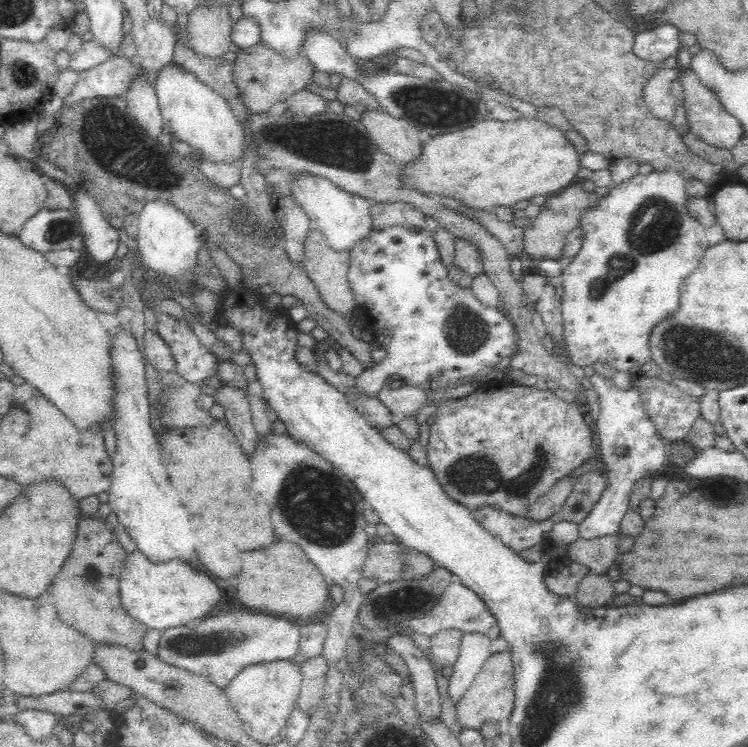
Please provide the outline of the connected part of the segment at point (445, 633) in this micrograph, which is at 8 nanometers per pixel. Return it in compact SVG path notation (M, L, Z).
M456 629L441 630L431 637L430 654L434 668L442 674L443 668L452 667L460 654L463 632Z

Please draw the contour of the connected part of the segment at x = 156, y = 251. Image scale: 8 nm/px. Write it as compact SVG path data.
M158 199L147 202L139 215L138 236L136 238L138 259L142 266L156 272L161 278L172 278L194 281L196 276L196 256L201 250L199 227L191 223L186 215L174 205Z

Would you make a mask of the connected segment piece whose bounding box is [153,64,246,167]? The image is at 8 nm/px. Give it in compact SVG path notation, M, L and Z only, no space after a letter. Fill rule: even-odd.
M169 64L159 71L155 80L155 92L165 124L170 124L177 140L202 150L202 159L217 163L232 163L241 167L245 155L245 130L232 113L227 101L208 85L199 81L194 73Z

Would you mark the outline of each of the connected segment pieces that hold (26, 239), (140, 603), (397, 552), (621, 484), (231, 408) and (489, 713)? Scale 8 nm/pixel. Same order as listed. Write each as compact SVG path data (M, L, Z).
M43 206L24 222L18 235L28 248L46 254L78 246L81 228L74 210Z
M140 549L127 554L120 574L119 593L124 610L132 618L161 632L213 614L214 604L222 598L218 584L206 572L196 570L180 558L154 562Z
M390 542L372 543L368 555L362 562L361 577L382 585L401 578L403 550Z
M590 371L588 376L593 390L599 396L593 416L599 437L599 460L607 473L607 487L586 520L578 524L579 538L584 539L616 535L629 510L632 484L638 478L649 478L650 475L661 472L666 464L665 440L660 437L652 421L648 421L648 417L644 415L638 391L621 391L612 379L602 378L595 371Z
M222 382L216 390L215 402L224 407L226 423L238 438L243 451L250 456L256 448L257 432L251 419L253 408L248 402L248 395L243 389Z
M507 649L492 654L482 668L470 688L464 693L462 700L456 704L457 722L464 729L480 730L485 722L504 722L511 717L515 701L515 680L511 652Z

